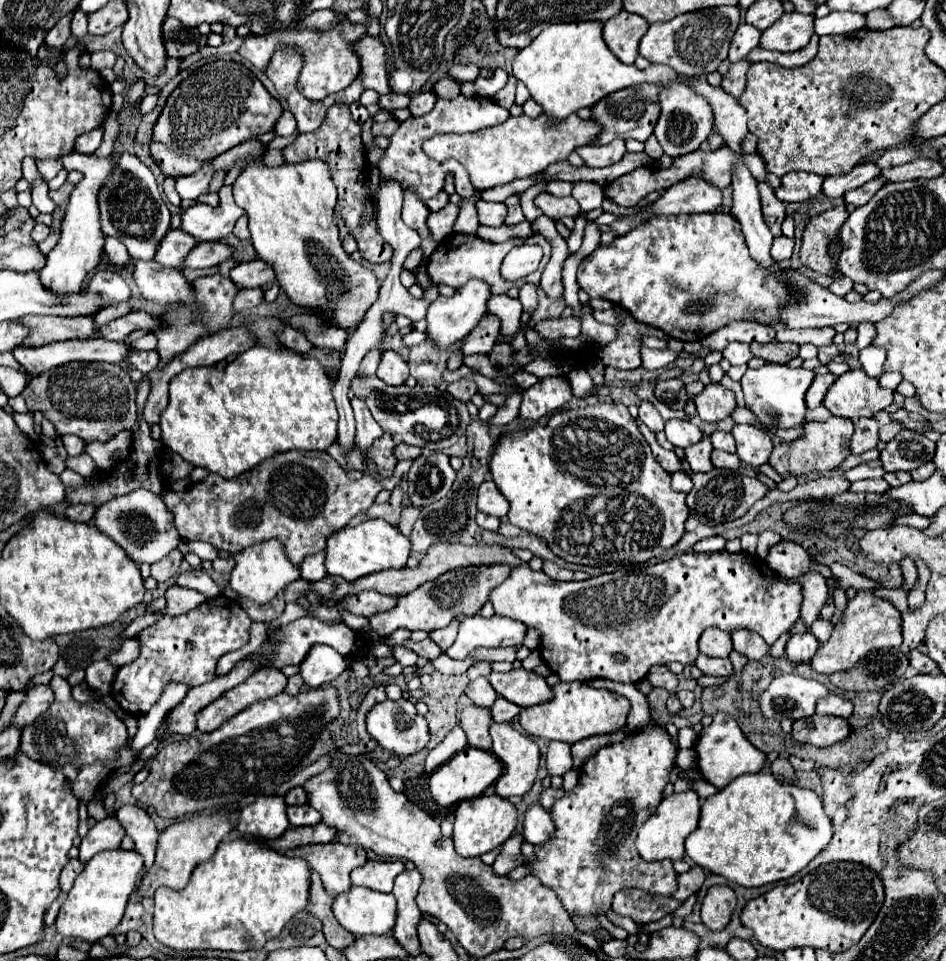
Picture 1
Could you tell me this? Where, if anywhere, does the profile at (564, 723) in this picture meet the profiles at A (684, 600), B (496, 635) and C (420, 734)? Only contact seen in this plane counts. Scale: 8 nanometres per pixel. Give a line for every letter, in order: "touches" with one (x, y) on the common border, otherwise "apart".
A: touches (574, 680)
B: apart
C: apart

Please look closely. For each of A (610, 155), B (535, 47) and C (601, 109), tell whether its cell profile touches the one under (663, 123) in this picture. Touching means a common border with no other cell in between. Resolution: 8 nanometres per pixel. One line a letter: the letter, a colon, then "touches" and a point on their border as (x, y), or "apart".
A: apart
B: touches (670, 82)
C: touches (659, 110)

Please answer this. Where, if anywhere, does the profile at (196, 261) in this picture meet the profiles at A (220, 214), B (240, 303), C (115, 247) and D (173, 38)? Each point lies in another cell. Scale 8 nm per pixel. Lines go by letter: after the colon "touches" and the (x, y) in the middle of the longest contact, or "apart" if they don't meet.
A: touches (208, 241)
B: apart
C: apart
D: apart

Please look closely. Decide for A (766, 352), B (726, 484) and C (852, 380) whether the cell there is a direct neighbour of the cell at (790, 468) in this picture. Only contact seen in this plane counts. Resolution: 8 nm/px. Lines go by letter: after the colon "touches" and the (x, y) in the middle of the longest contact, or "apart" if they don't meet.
A: apart
B: apart
C: touches (842, 417)

